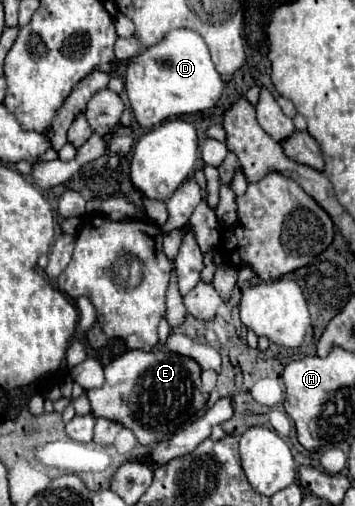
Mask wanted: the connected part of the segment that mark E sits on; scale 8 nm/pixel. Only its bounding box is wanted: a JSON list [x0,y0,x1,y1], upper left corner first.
[86,349,208,445]

